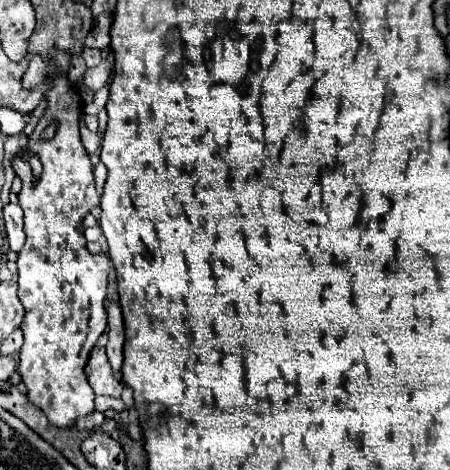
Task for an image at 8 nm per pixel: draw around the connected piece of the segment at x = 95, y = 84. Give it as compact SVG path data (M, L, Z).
M109 47L109 55L107 55L97 67L87 69L83 83L85 83L91 91L99 91L101 87L105 87L107 81L109 81L111 71L113 71L113 63L115 63L115 57L113 57L113 51L111 51L111 47Z

